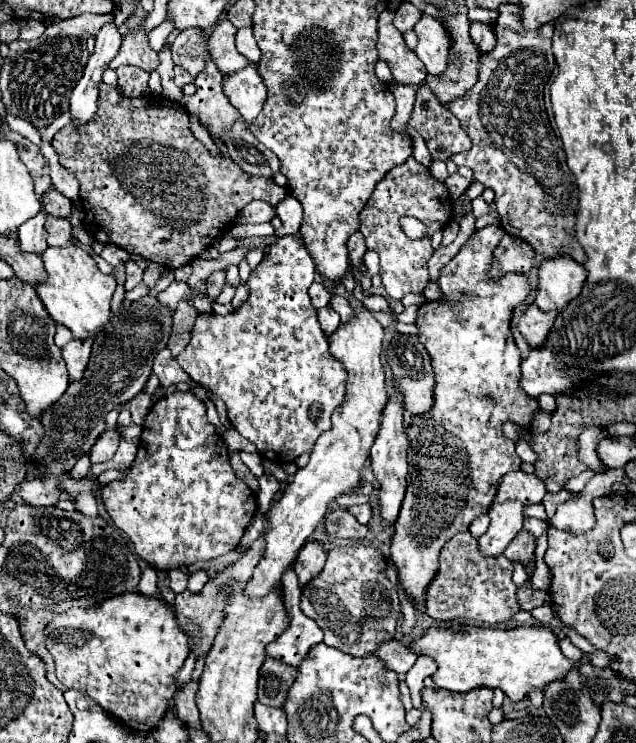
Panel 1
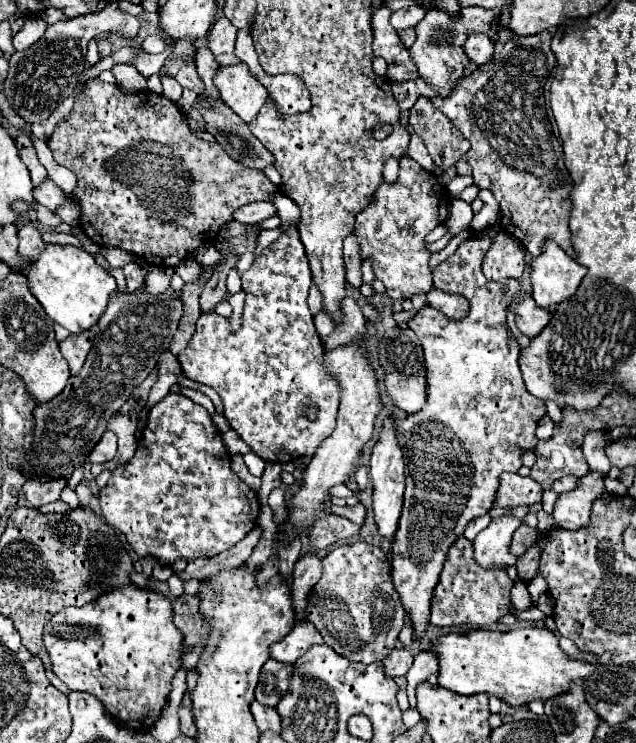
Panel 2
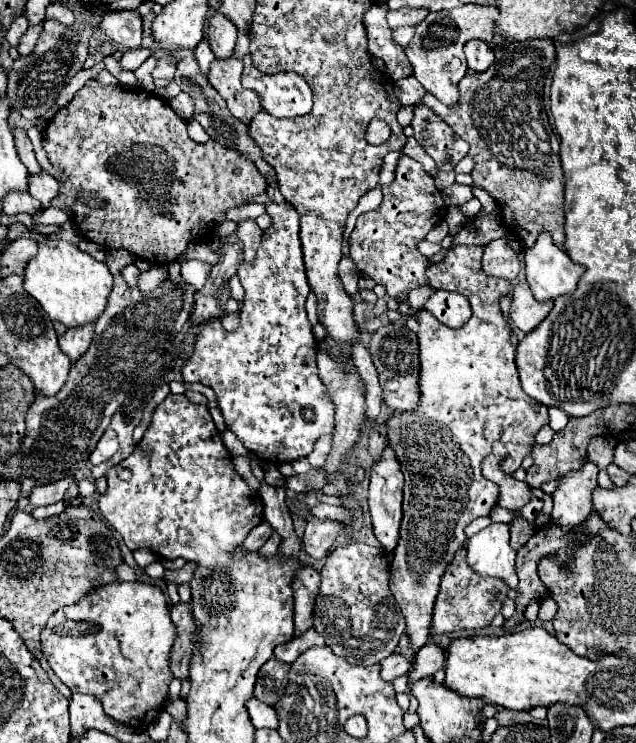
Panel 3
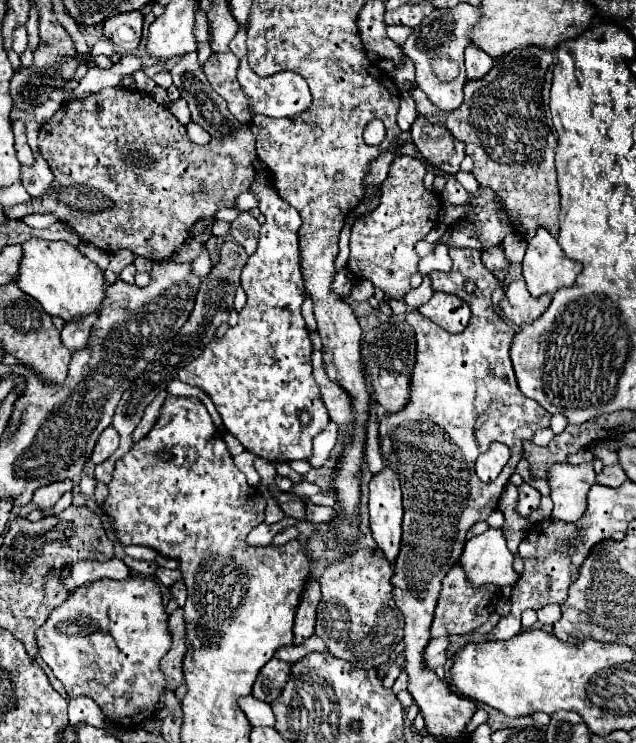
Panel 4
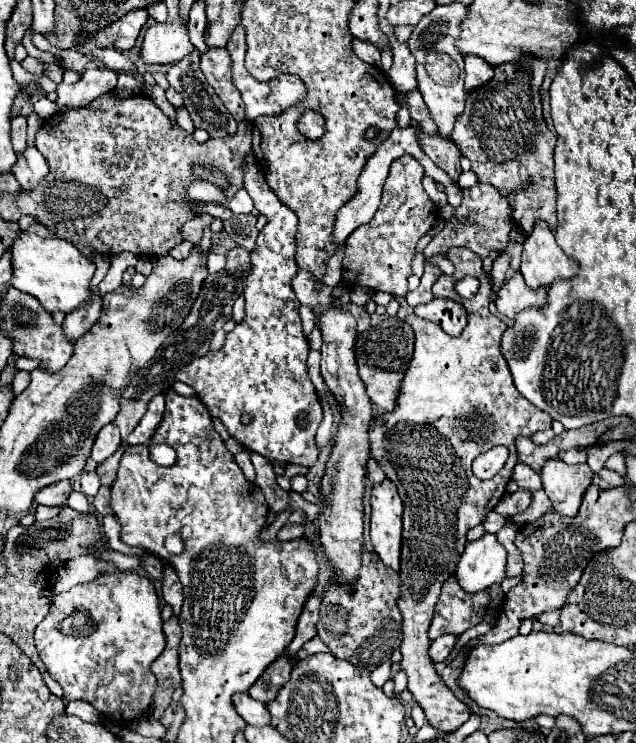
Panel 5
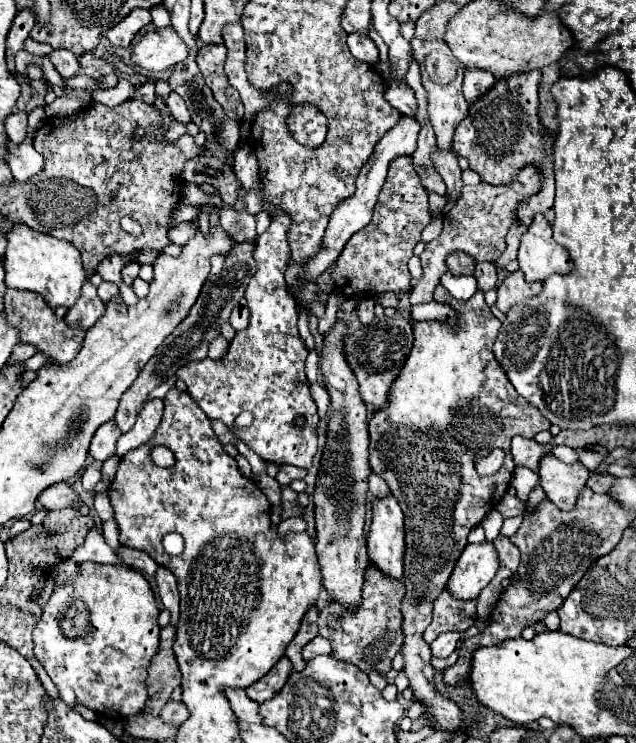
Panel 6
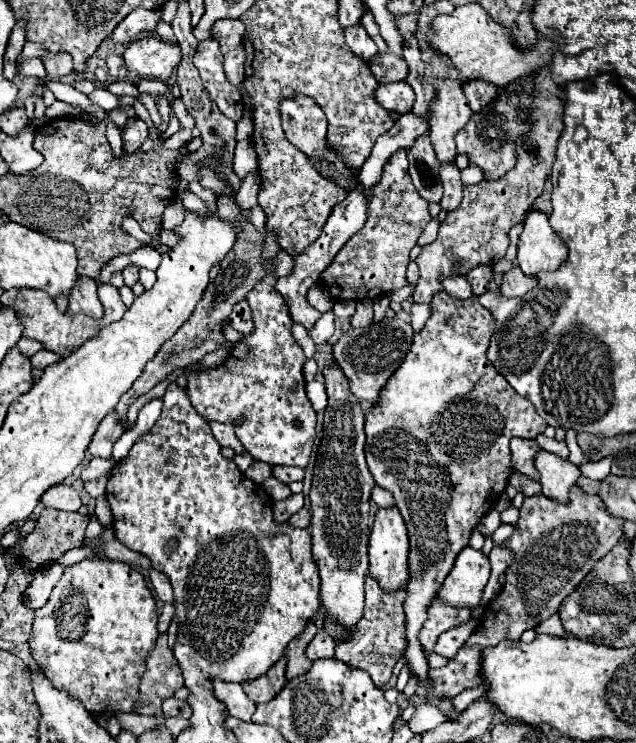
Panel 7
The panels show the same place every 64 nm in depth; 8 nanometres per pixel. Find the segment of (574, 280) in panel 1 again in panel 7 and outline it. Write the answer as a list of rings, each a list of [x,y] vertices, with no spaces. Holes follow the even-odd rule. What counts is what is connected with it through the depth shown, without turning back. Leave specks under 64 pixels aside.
[[[530,212],[518,240],[518,266],[526,276],[558,270],[568,258],[566,244],[552,230],[544,212]]]

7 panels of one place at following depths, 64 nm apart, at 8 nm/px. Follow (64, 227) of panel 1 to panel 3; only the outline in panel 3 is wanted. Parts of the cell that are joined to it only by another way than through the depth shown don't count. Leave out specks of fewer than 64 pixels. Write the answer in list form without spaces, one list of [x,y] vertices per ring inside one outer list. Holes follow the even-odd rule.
[[[12,192],[12,196],[4,198],[4,212],[6,214],[20,214],[26,212],[30,216],[40,216],[44,212],[44,208],[40,206],[38,200],[34,200],[30,194],[20,194],[20,192]]]

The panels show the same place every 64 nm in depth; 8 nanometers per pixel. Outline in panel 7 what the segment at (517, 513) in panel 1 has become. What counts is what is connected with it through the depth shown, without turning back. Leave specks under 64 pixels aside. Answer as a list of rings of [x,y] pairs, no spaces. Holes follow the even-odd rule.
[[[468,546],[458,554],[452,572],[438,592],[438,598],[452,606],[476,608],[488,578],[490,558],[482,550],[474,550],[472,546]]]

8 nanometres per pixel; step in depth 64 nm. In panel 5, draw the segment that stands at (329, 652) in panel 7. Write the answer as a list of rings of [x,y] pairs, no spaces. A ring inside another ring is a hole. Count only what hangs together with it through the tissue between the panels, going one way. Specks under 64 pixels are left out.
[[[314,636],[312,640],[308,640],[298,652],[296,652],[296,658],[290,658],[292,662],[296,662],[296,660],[304,660],[306,656],[310,656],[310,654],[318,654],[318,652],[328,652],[328,646],[318,638],[318,636]]]

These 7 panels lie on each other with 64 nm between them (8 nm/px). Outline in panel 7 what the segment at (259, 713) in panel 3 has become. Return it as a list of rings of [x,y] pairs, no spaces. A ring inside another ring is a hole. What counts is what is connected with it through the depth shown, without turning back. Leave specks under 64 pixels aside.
[[[214,680],[214,694],[228,706],[228,714],[240,718],[244,722],[252,722],[252,714],[256,712],[256,704],[246,696],[240,684],[228,684],[222,680]]]

